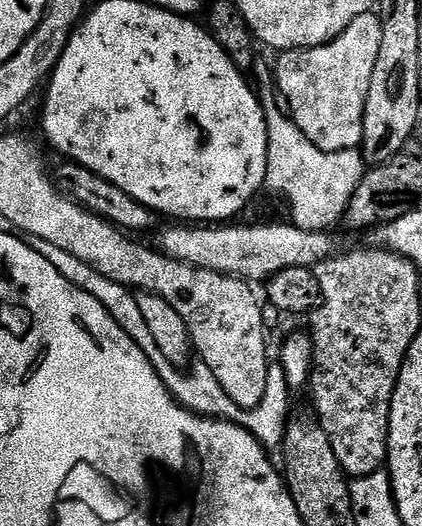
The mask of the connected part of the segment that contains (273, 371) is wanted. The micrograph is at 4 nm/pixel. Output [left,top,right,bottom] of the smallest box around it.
[23,233,291,450]

